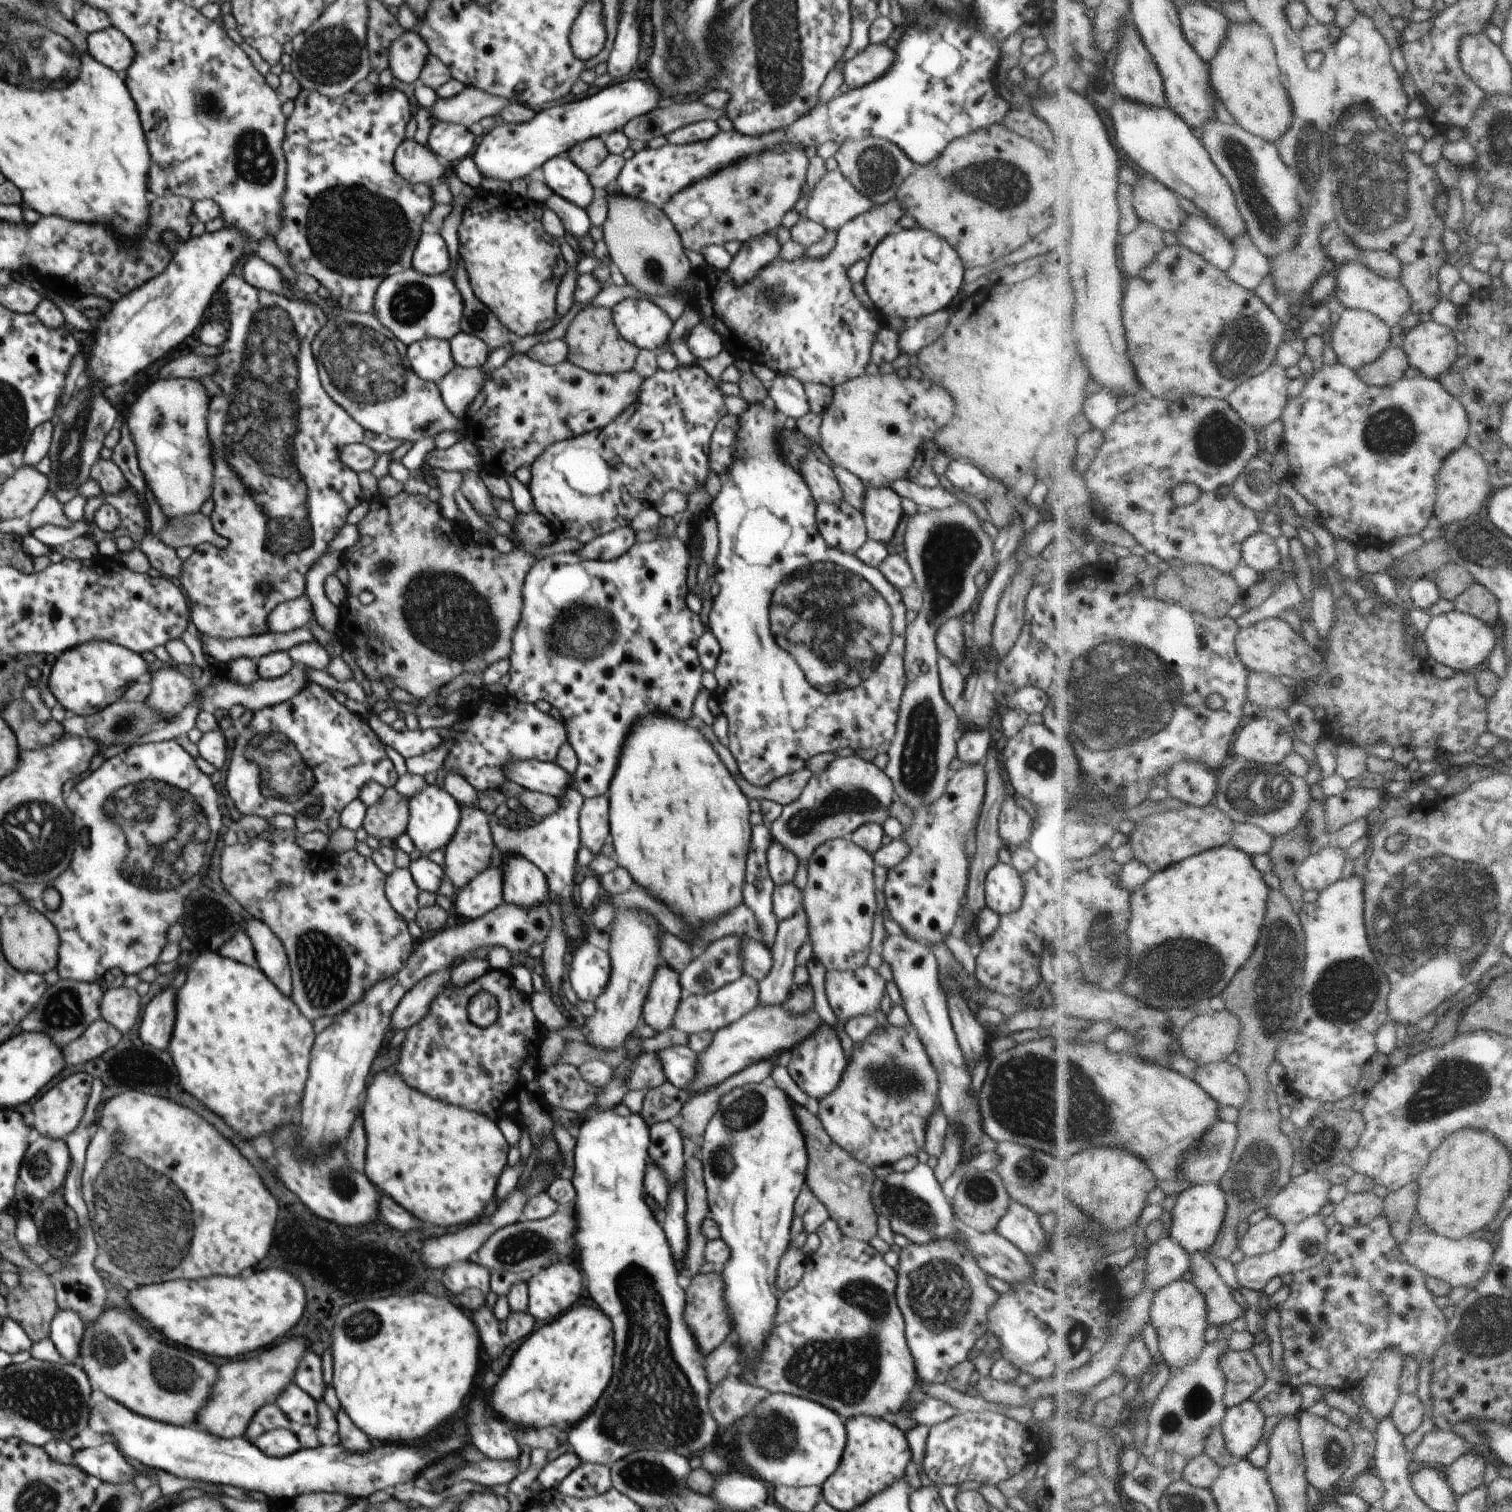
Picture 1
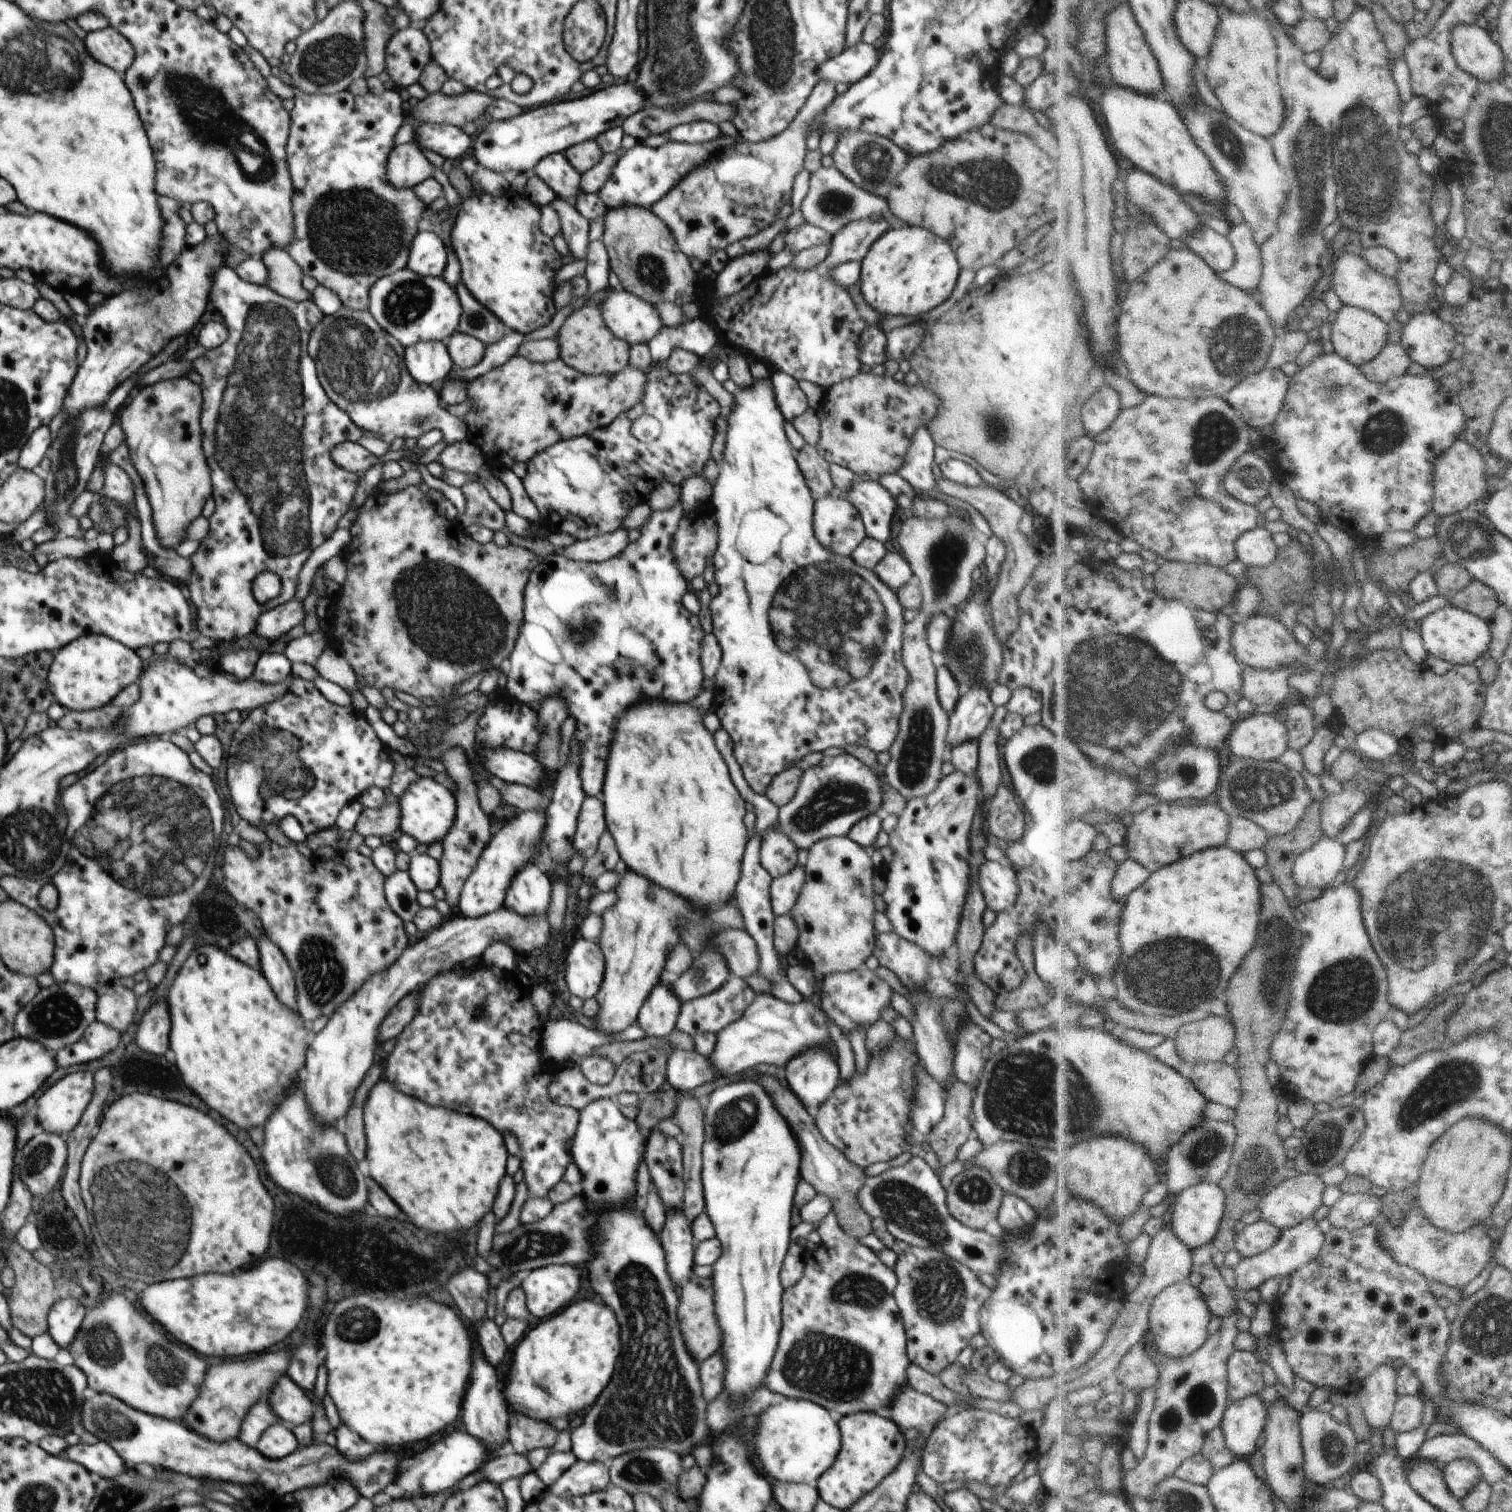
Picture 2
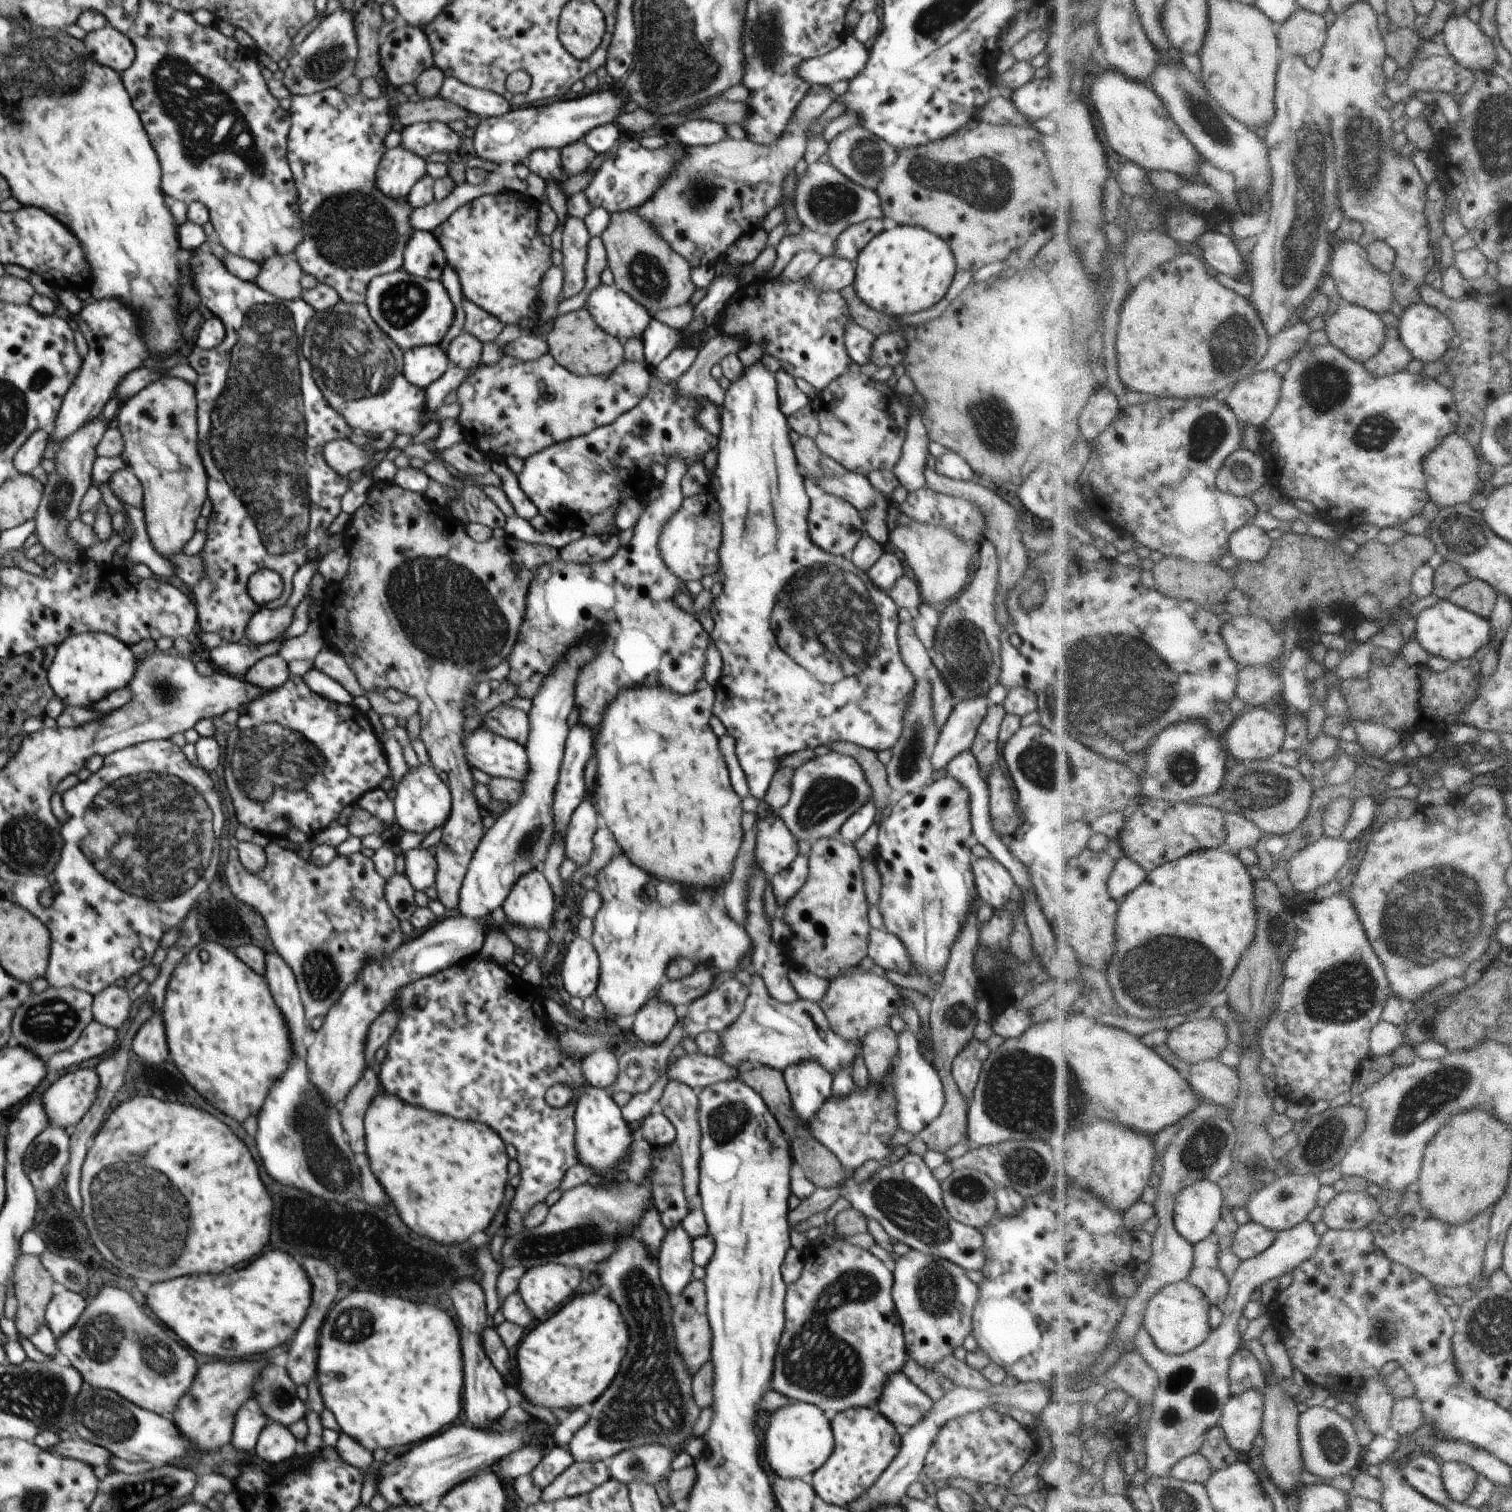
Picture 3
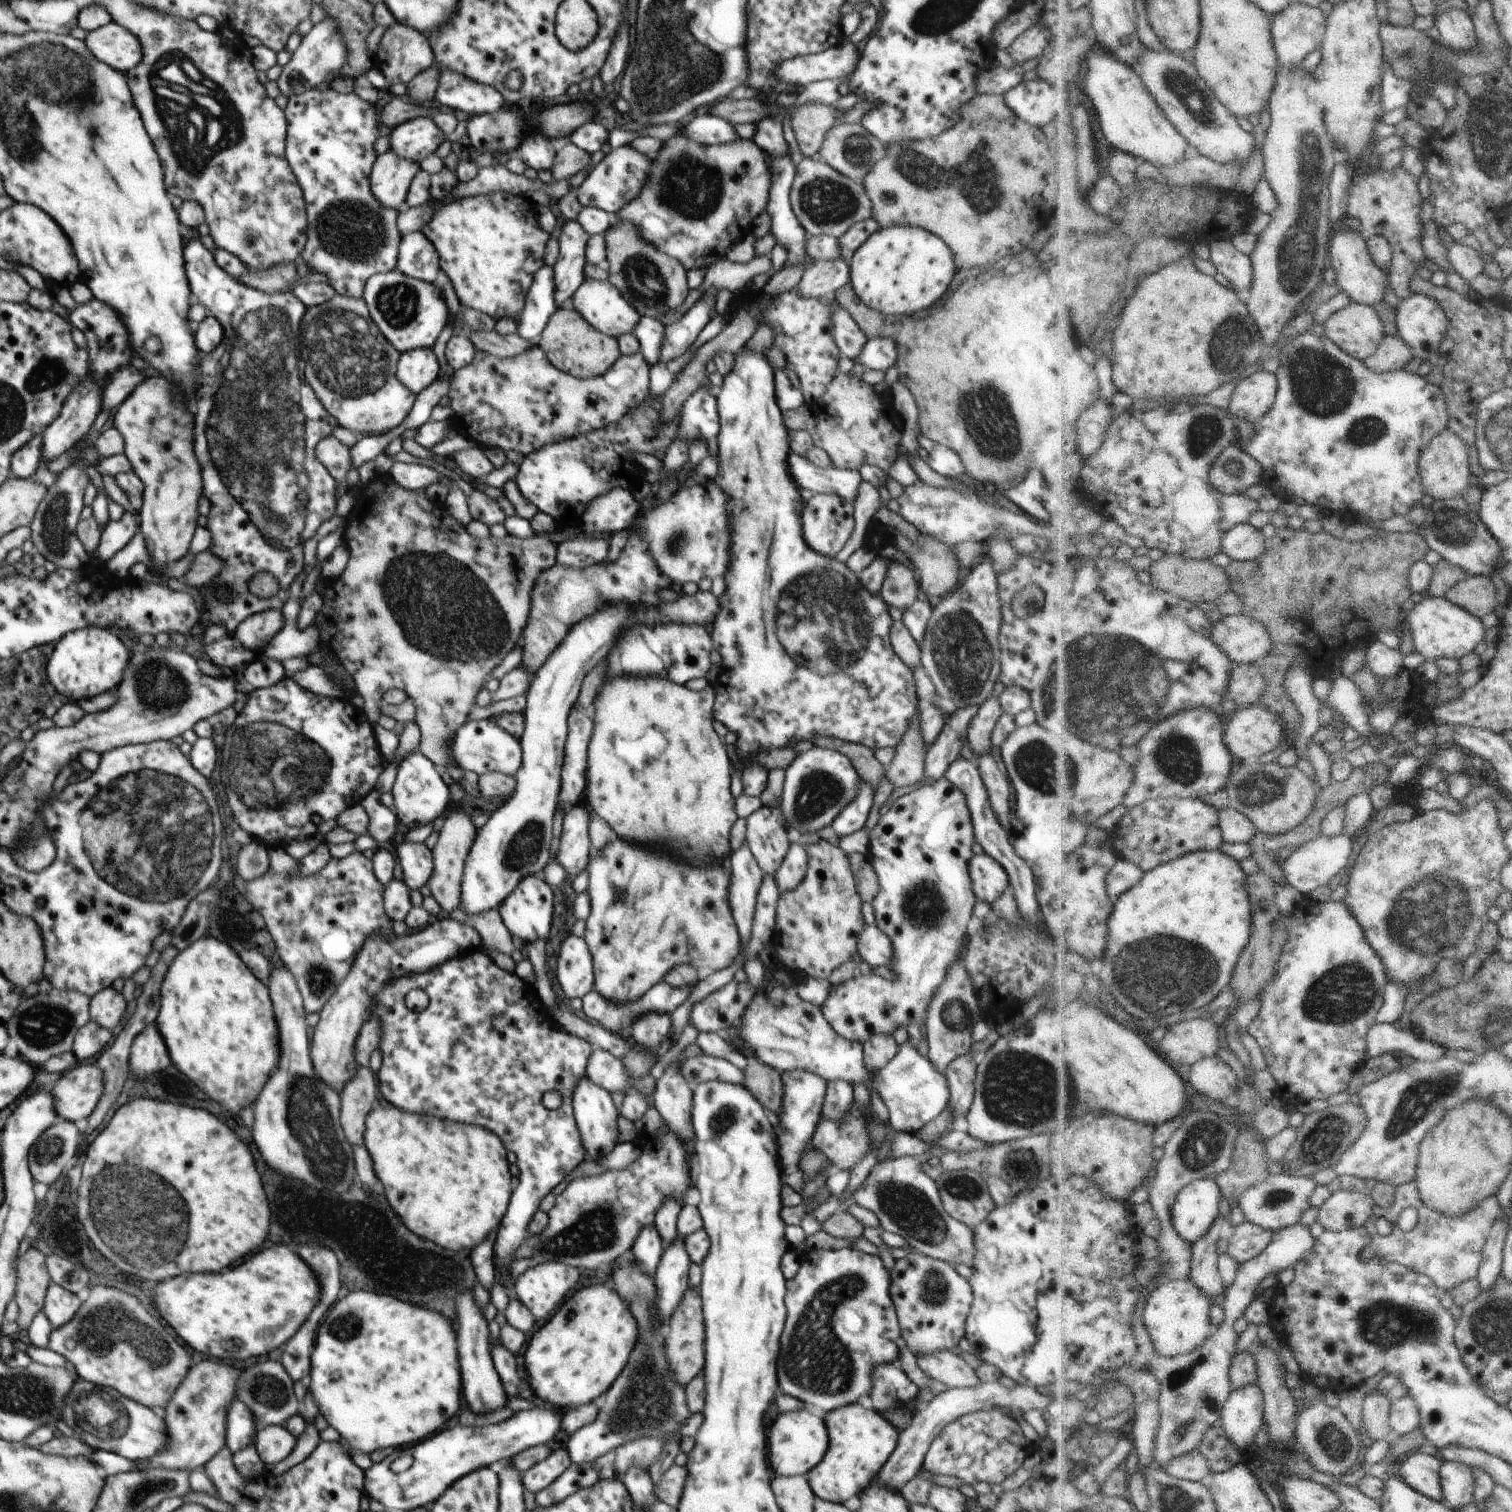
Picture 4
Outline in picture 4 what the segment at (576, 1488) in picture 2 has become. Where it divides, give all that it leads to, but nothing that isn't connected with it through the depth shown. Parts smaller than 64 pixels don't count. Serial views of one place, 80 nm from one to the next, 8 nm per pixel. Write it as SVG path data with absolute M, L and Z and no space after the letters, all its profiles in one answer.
M596 1461L584 1464L573 1462L550 1486L535 1494L537 1506L549 1507L580 1489L594 1486L601 1480L601 1468Z

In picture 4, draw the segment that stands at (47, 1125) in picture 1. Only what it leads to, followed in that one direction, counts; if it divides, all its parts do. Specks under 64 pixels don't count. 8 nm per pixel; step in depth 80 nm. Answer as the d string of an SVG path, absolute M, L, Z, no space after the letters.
M92 1064L80 1065L62 1074L50 1088L58 1120L76 1122L88 1118L104 1090L104 1073Z

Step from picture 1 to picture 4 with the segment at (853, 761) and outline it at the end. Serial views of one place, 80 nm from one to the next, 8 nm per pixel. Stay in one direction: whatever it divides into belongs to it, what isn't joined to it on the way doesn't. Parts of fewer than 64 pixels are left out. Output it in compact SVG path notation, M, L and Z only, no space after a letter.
M815 746L814 749L800 752L794 762L784 769L785 779L779 806L781 819L787 827L804 834L817 834L832 824L832 821L848 806L859 793L861 778L852 761L838 751Z

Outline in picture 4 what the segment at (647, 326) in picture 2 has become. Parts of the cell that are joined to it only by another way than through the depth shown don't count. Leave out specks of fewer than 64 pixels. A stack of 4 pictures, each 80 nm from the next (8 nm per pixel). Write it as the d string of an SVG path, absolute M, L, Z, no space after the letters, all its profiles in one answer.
M586 278L572 298L574 309L594 328L617 339L633 333L642 318L609 280Z

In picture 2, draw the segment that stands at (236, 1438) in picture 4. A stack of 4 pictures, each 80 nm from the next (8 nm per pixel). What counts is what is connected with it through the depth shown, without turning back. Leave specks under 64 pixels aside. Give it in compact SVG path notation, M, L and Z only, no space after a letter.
M260 1400L252 1405L251 1410L244 1417L238 1438L248 1446L256 1448L256 1443L260 1440L262 1433L274 1423L282 1423L282 1420L279 1420L279 1416L268 1402Z

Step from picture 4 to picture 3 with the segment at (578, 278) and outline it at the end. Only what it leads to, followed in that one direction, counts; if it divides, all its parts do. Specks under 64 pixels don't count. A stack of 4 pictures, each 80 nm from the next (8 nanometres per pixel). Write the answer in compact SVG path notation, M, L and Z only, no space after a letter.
M566 215L562 246L559 248L563 253L563 295L565 298L573 297L585 285L585 264L587 261L587 244L591 239L589 230L583 219Z

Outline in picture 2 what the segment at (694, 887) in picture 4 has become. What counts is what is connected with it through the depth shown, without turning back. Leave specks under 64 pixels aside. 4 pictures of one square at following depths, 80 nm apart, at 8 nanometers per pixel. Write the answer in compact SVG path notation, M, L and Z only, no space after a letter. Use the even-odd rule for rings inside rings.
M620 863L616 870L621 874L621 883L614 890L619 896L619 901L601 914L604 926L599 946L605 958L605 975L602 986L595 996L599 1011L593 1019L597 1026L596 1030L604 1035L616 1035L637 1022L640 1008L646 1002L654 985L660 982L669 950L682 941L681 936L678 936L676 918L688 916L692 908L684 898L674 896L672 892L666 892L662 888L656 888L656 884L634 874L634 871L630 871L624 864ZM738 929L718 933L708 940L708 946L716 947L726 959L732 976L747 979L759 972L761 963L759 948L751 934Z

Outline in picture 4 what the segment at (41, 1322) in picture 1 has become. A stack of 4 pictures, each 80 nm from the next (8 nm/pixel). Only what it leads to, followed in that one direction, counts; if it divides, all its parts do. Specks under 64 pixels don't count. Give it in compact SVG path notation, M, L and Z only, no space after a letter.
M35 1248L28 1249L17 1260L15 1298L19 1306L17 1324L22 1338L33 1318L43 1310L44 1299L52 1282L45 1256Z

